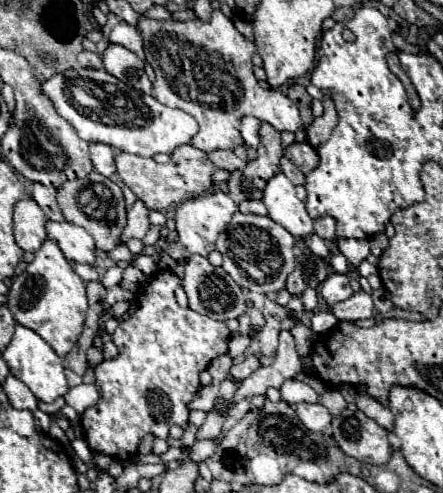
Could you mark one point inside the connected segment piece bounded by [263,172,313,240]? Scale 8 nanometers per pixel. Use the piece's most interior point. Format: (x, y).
(284, 207)

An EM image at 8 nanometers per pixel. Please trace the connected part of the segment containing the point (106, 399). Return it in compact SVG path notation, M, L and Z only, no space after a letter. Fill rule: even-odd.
M163 270L163 272L159 272L159 274L155 274L151 280L149 280L149 284L147 286L143 286L143 290L141 290L141 296L139 296L139 308L129 316L129 318L125 318L123 320L123 324L119 324L119 328L113 332L113 342L115 342L115 346L117 346L117 350L119 350L119 356L117 358L111 358L111 360L103 360L93 372L95 372L95 384L99 386L99 390L101 390L101 400L93 406L93 408L87 408L83 414L81 414L81 426L83 426L83 434L85 434L85 442L87 442L87 446L91 448L91 452L97 452L97 454L107 454L107 456L111 456L111 458L115 458L115 460L119 460L119 462L123 462L123 460L127 460L127 458L131 458L131 456L135 456L137 454L137 448L139 448L139 442L141 442L141 438L145 436L145 434L155 434L157 438L167 438L169 436L169 428L173 426L173 424L179 424L179 426L187 426L187 416L189 416L189 410L187 410L187 402L191 402L193 400L193 396L199 392L199 388L201 388L201 384L199 384L199 374L211 364L211 360L215 360L217 356L221 356L221 354L225 354L227 352L227 344L229 344L229 338L231 338L231 332L229 332L229 328L225 326L225 322L219 322L219 320L213 320L213 318L209 318L209 316L201 316L201 314L197 314L197 312L193 312L191 308L181 308L179 304L177 304L177 300L175 300L175 288L181 284L181 280L171 272L171 270Z

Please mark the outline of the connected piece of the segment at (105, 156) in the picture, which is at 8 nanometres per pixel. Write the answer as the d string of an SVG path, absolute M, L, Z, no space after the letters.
M89 144L89 150L91 150L93 166L99 174L111 176L117 170L117 166L115 166L115 148L111 148L109 144Z

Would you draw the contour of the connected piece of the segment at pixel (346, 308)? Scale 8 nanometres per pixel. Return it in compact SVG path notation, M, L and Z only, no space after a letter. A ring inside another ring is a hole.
M355 292L351 298L339 302L337 306L331 308L333 314L343 322L343 320L361 320L361 318L373 318L375 316L375 306L373 298L367 292Z

